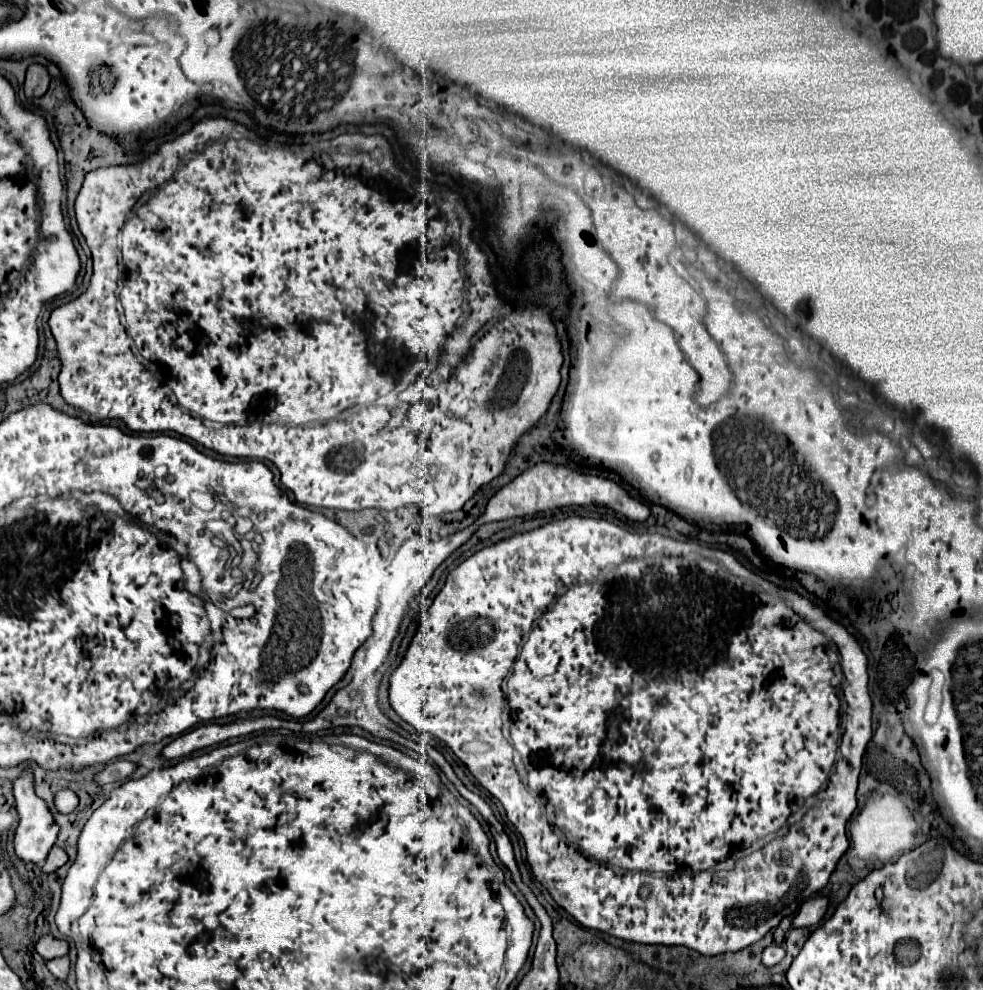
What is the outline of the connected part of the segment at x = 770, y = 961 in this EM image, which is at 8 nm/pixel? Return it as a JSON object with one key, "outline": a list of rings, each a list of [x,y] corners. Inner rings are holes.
{"outline":[[[772,944],[772,946],[768,946],[768,948],[764,950],[762,962],[764,962],[766,966],[774,966],[774,964],[778,964],[784,956],[786,956],[786,950],[780,948],[780,946],[776,946],[776,944]]]}

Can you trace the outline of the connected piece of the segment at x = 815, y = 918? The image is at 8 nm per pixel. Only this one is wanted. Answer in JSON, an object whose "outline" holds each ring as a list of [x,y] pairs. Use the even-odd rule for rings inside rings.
{"outline":[[[826,898],[806,900],[806,902],[798,908],[798,912],[794,914],[794,918],[792,918],[792,928],[818,924],[820,918],[822,918],[824,912],[826,912],[826,906],[828,906],[828,900],[826,900]]]}

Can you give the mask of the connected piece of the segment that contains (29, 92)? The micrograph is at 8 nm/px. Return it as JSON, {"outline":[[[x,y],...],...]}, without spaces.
{"outline":[[[32,64],[26,72],[26,82],[24,82],[24,92],[28,98],[40,98],[46,94],[50,84],[48,70],[40,64]]]}

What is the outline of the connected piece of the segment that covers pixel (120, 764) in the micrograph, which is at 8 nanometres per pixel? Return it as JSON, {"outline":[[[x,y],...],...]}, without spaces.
{"outline":[[[128,760],[110,762],[110,764],[98,774],[98,782],[100,782],[100,784],[108,784],[108,782],[126,780],[136,768],[138,768],[138,764],[136,764],[136,762],[128,762]]]}

